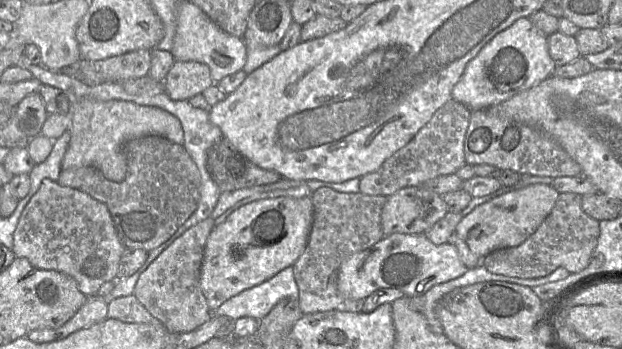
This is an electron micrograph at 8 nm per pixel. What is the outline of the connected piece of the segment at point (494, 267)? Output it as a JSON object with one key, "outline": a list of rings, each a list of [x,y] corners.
{"outline":[[[571,192],[560,193],[550,214],[527,240],[519,246],[491,252],[481,260],[481,265],[491,273],[523,279],[545,277],[559,267],[567,269],[570,274],[578,273],[588,266],[593,251],[597,246],[599,235],[599,221],[582,210],[582,196]]]}

